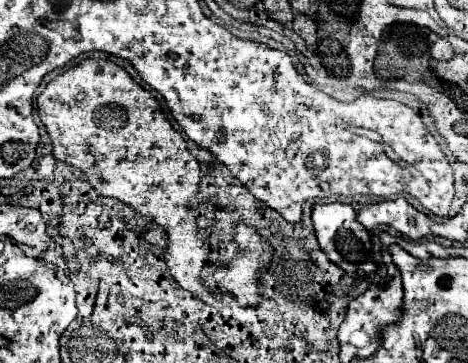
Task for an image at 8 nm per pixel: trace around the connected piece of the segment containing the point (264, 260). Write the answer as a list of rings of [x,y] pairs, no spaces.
[[[238,223],[236,231],[236,243],[238,243],[238,255],[234,261],[230,261],[230,275],[232,281],[228,283],[228,293],[236,297],[240,305],[256,305],[260,301],[258,295],[258,275],[266,269],[272,247],[256,233],[254,227]]]

